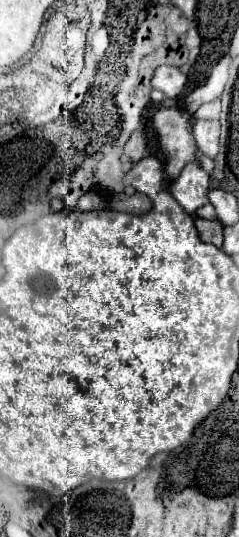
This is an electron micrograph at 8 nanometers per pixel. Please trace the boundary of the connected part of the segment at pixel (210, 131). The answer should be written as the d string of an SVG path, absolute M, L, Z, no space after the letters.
M196 120L194 138L198 148L214 158L218 154L218 138L220 138L220 122L218 120Z

